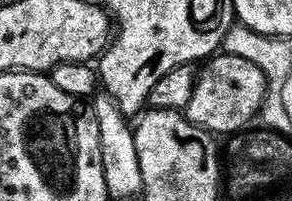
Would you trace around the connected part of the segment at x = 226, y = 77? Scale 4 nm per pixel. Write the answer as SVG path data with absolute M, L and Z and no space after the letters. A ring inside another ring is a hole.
M225 51L213 55L204 66L197 71L194 94L190 94L190 102L182 109L184 115L199 128L213 134L231 134L249 127L263 109L264 96L268 93L262 70L258 70L254 62Z

